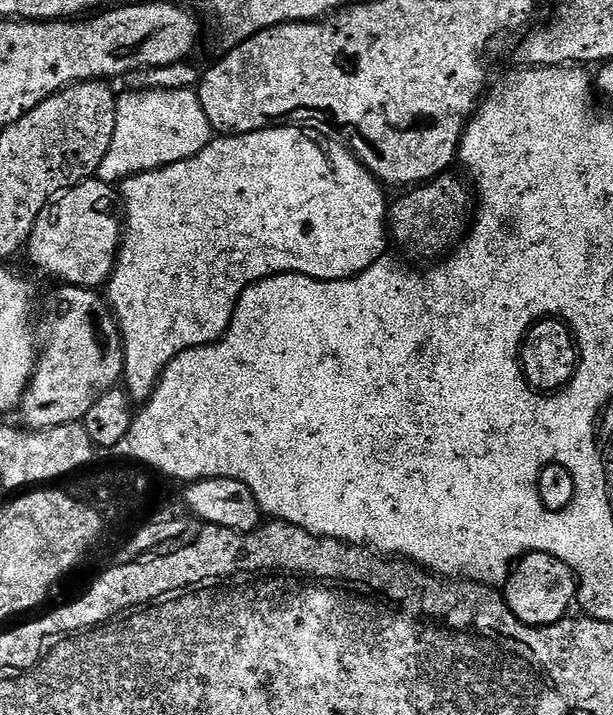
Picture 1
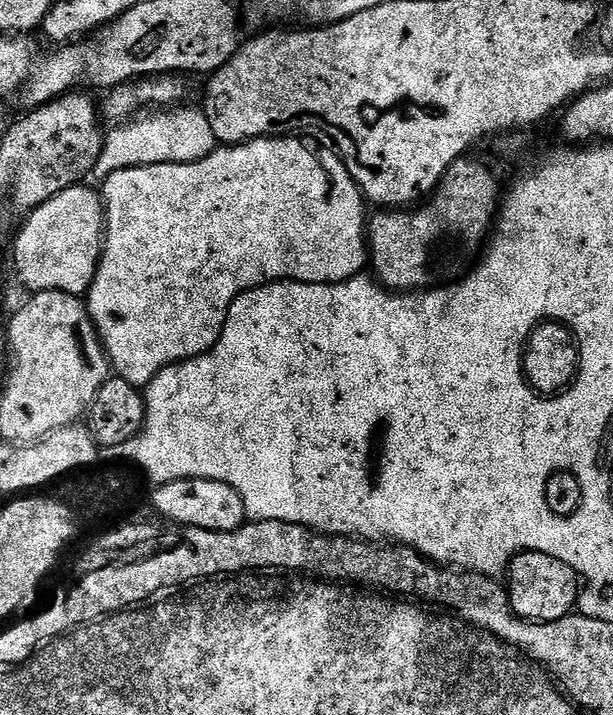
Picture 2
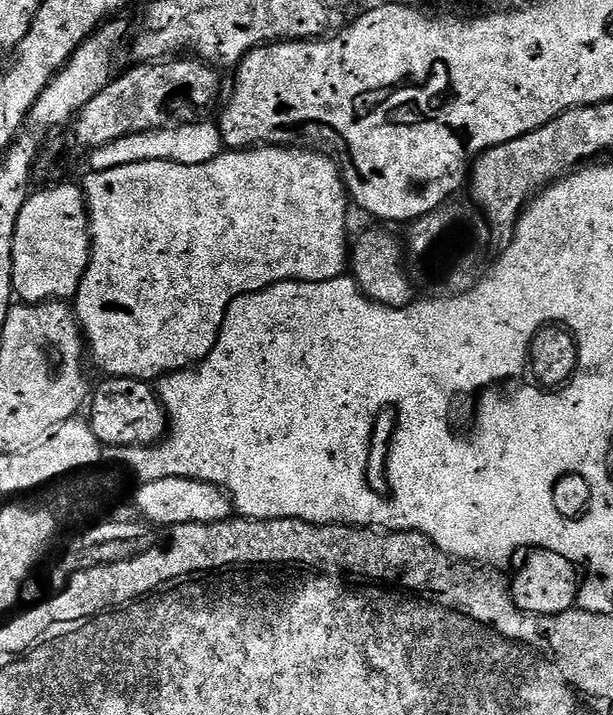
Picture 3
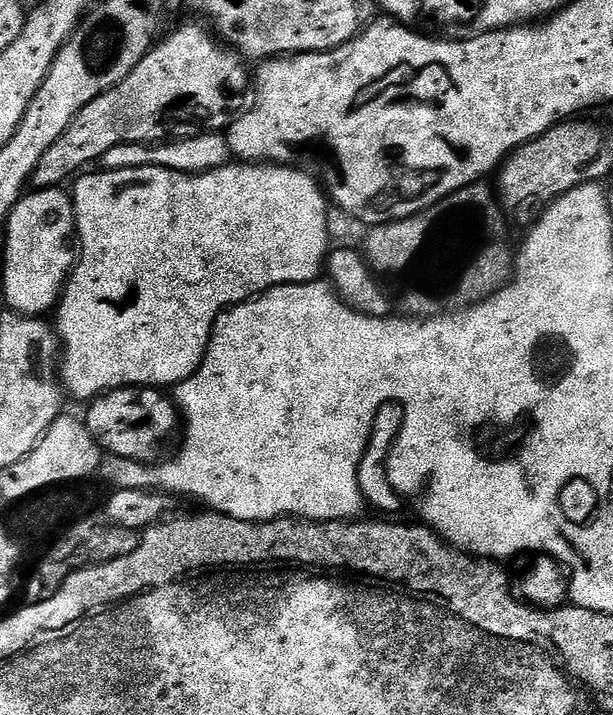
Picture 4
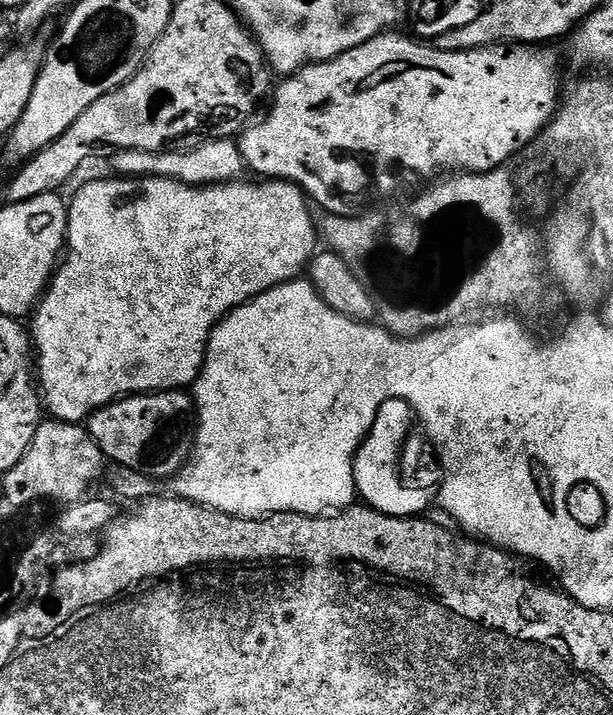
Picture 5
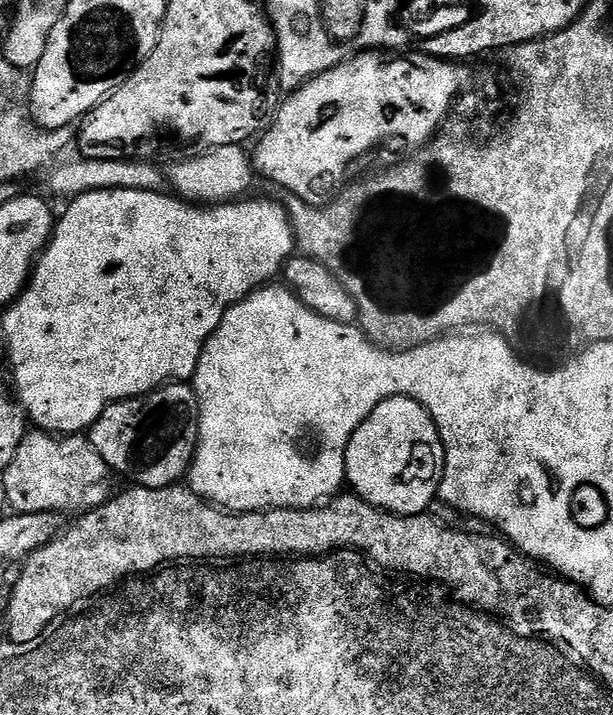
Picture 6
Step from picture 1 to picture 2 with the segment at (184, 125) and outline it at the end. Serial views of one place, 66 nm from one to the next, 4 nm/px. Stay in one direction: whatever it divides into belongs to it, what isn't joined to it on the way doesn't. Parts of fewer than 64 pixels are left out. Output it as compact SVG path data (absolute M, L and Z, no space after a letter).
M172 106L167 110L156 110L151 114L140 114L122 124L113 127L105 135L104 148L91 175L103 182L110 174L127 168L141 168L147 164L185 164L198 162L216 151L218 142L214 138L214 130L210 130L210 122L199 107L184 108Z

